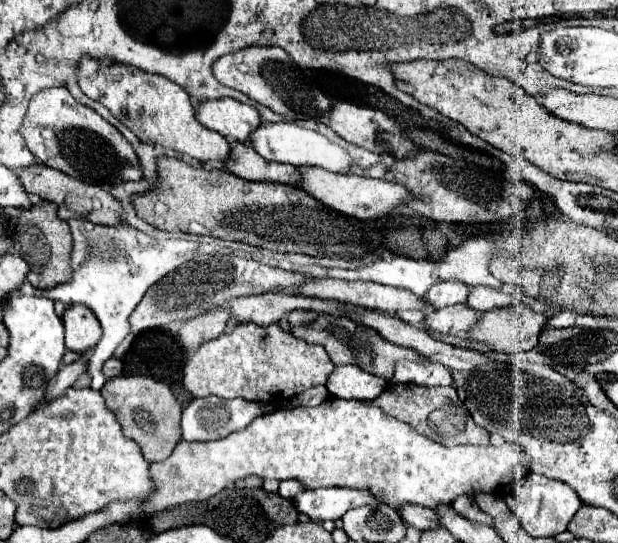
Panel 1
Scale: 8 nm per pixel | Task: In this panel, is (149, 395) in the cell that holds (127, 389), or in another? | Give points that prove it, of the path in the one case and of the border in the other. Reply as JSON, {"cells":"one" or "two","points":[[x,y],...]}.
{"cells":"one","points":[[138,392]]}

